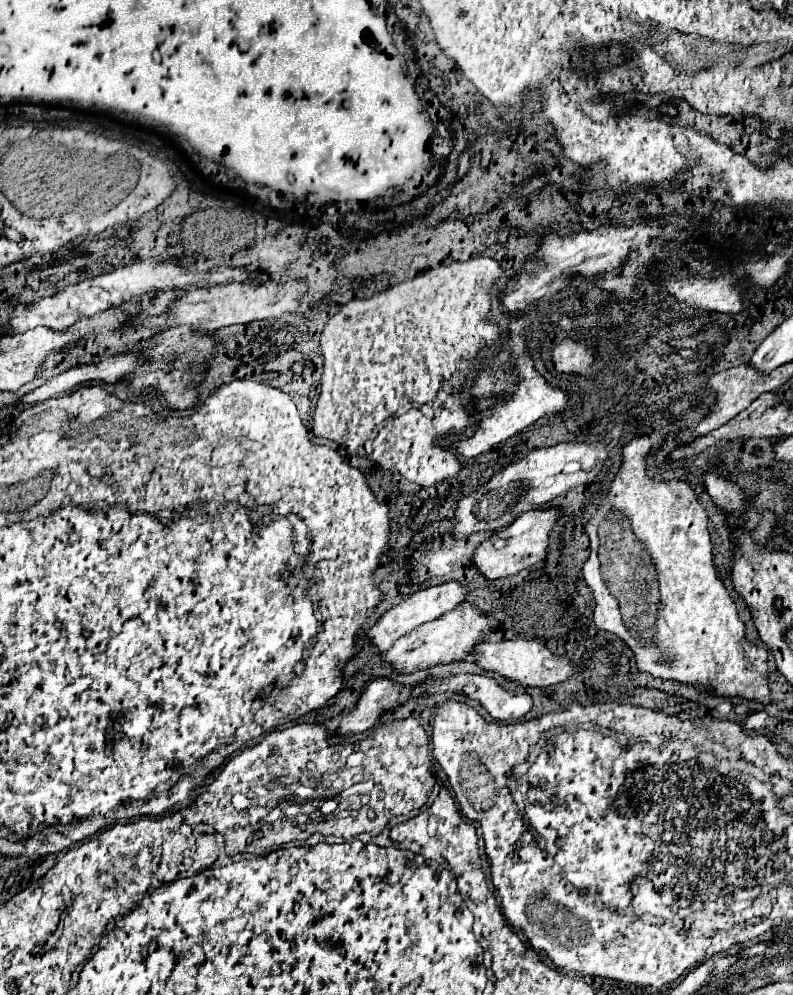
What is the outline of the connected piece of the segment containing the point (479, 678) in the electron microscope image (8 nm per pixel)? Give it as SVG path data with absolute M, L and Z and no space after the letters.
M458 673L450 677L436 679L438 685L432 687L432 693L464 693L470 699L476 699L496 721L512 723L522 719L532 709L532 699L528 693L516 693L504 689L494 679L484 675Z

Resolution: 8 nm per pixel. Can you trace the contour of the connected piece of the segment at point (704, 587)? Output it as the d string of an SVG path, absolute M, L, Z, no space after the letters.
M640 435L640 437L634 437L626 447L624 447L624 453L622 453L622 467L618 471L618 475L614 477L612 485L610 485L610 491L608 491L608 497L604 499L604 503L598 507L598 513L588 521L586 525L586 533L590 537L590 557L588 561L582 565L582 579L586 581L586 585L592 589L592 595L594 595L594 601L596 601L596 607L594 607L594 623L598 629L604 629L604 631L610 631L614 635L618 635L620 639L624 639L628 643L628 647L634 651L636 655L636 663L638 663L638 669L640 671L646 671L650 673L652 677L658 677L658 679L674 679L674 681L680 681L680 683L690 683L690 685L698 685L706 691L714 691L716 695L726 695L726 697L734 697L734 695L740 695L740 697L746 697L746 699L756 699L756 701L762 701L762 703L768 703L770 701L770 689L768 689L768 667L766 667L766 649L762 647L756 647L756 645L750 645L744 637L744 623L738 619L738 613L736 613L736 605L732 601L732 597L728 595L724 583L718 579L716 575L716 569L714 569L714 563L710 561L712 557L712 543L710 543L710 535L708 535L708 517L706 517L706 511L704 507L696 501L696 495L694 491L690 489L690 485L682 483L682 481L664 481L664 483L656 483L656 481L650 481L648 475L644 473L644 457L648 455L650 451L650 439L646 435Z

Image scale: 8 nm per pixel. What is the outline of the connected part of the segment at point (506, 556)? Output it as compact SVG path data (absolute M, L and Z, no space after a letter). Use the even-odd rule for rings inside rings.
M550 507L550 509L536 509L536 511L528 511L522 513L512 525L508 525L506 529L502 529L498 535L490 535L484 543L480 543L480 547L476 549L472 561L474 565L480 569L480 573L486 579L500 579L500 577L508 577L514 575L530 565L536 565L540 561L544 561L546 553L548 553L548 545L550 545L550 533L552 527L564 517L562 507ZM496 537L500 539L510 539L508 545L504 549L496 547Z

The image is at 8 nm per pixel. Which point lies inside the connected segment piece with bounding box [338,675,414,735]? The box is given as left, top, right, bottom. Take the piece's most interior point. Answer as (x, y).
(382, 693)

